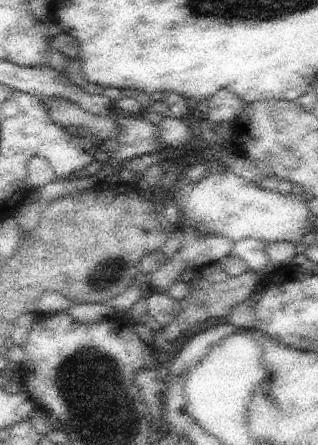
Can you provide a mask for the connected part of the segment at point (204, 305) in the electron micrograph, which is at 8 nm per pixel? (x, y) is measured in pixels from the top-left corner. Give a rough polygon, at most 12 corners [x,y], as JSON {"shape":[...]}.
{"shape":[[196,269],[164,329],[176,342],[206,320],[226,318],[257,290],[261,272]]}

